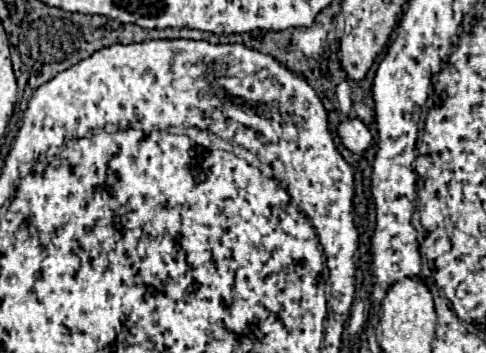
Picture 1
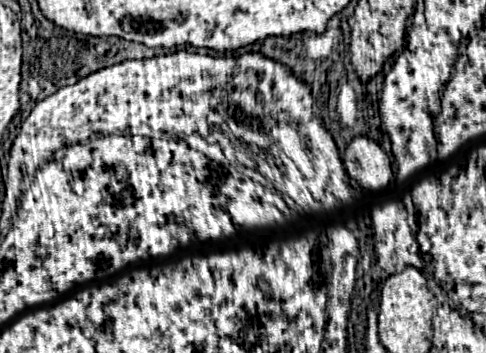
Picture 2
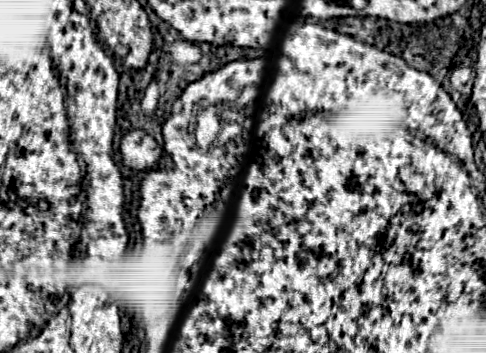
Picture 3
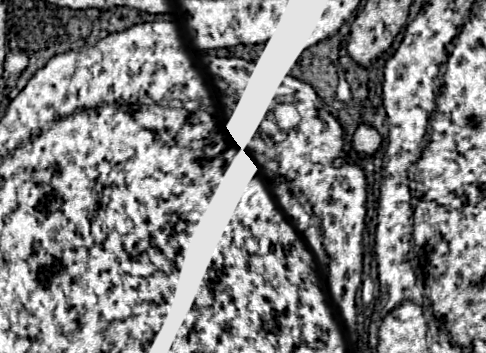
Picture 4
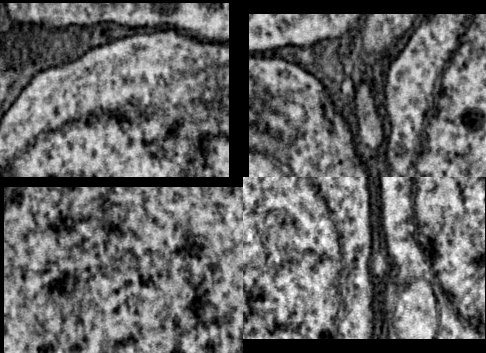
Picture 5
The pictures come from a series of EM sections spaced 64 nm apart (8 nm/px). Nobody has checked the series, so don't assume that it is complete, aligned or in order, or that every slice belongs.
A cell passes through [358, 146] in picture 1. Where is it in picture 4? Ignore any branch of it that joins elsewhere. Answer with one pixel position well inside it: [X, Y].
[367, 139]

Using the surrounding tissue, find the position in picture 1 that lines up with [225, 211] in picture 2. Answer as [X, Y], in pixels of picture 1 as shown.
[208, 189]

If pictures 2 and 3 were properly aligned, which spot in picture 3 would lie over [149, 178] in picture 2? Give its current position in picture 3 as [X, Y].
[330, 165]

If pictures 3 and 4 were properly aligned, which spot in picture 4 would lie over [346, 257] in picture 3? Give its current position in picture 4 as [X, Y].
[123, 251]

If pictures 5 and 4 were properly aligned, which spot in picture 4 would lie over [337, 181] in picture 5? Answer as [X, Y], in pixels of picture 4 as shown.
[333, 198]

